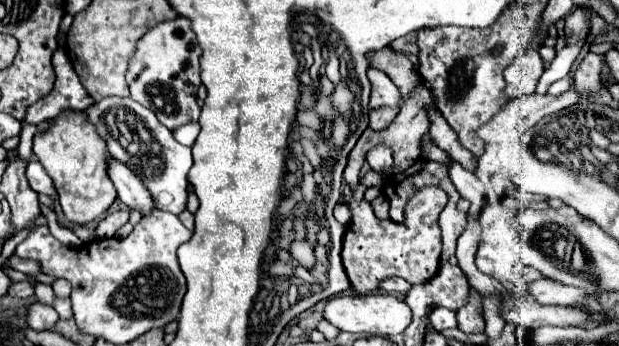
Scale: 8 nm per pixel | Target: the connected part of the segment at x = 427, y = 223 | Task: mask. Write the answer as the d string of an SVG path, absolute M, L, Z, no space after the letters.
M427 185L415 193L405 207L402 223L379 221L373 213L369 201L349 203L353 211L351 227L345 231L343 239L343 265L351 279L351 289L355 293L371 293L387 277L401 277L411 285L427 283L439 271L441 257L441 229L439 213L447 205L447 193L441 187Z

